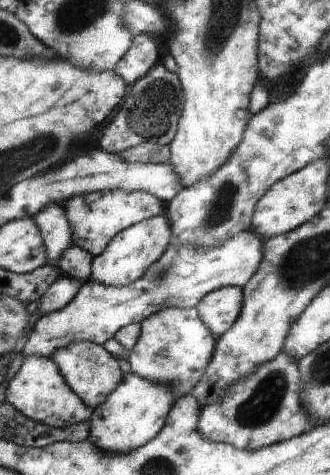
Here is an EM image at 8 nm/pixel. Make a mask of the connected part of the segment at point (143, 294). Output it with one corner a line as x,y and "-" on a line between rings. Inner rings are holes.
248,229
226,237
219,245
210,248
202,245
182,245
176,248
169,245
164,254
128,286
113,287
90,278
64,308
46,313
33,324
30,337
22,350
23,356
38,355
50,359
59,348
78,341
103,345
123,326
141,323
163,308
195,307
205,294
220,287
238,286
242,289
258,270
263,243
262,239

